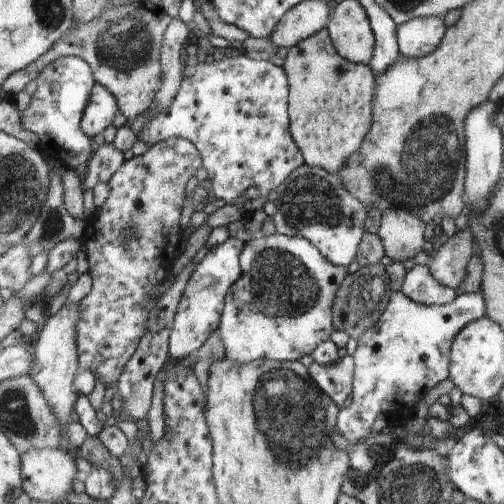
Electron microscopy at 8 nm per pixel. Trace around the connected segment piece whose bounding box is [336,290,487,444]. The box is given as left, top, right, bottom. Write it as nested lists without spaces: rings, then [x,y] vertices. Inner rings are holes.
[[[401,290],[392,291],[380,320],[357,338],[358,346],[353,355],[356,368],[352,404],[340,410],[336,422],[342,440],[348,444],[362,441],[380,414],[388,414],[401,406],[414,408],[414,398],[418,404],[434,386],[446,380],[448,364],[451,364],[450,346],[455,337],[466,324],[486,315],[486,308],[482,291],[476,294],[459,292],[450,304],[444,306],[418,304],[404,296]]]

